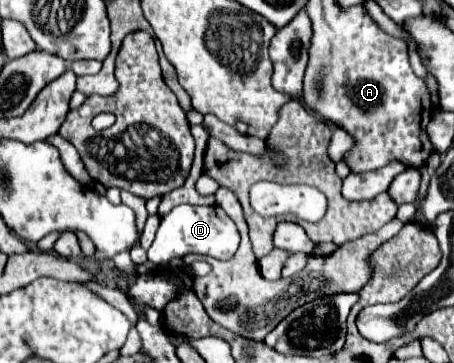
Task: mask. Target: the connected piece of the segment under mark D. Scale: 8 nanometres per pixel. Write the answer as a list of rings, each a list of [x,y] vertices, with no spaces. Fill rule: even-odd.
[[[181,204],[175,206],[167,216],[161,218],[161,226],[157,230],[157,238],[147,250],[149,262],[165,264],[177,256],[185,254],[207,254],[217,260],[229,260],[240,244],[240,234],[235,222],[219,208],[219,206],[191,206]]]

